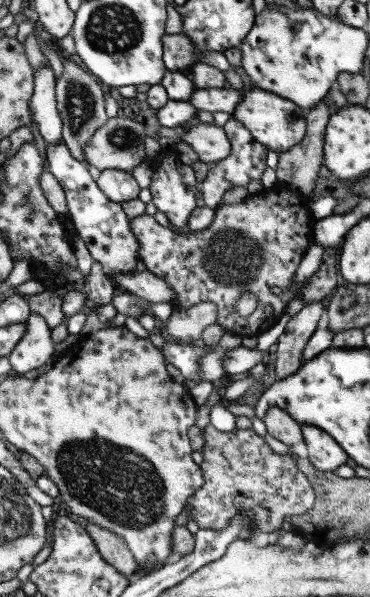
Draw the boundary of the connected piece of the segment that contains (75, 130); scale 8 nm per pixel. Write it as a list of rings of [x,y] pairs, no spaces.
[[[72,58],[61,60],[63,70],[61,76],[54,80],[54,98],[62,123],[62,144],[68,148],[68,152],[74,160],[81,162],[95,174],[85,161],[84,148],[93,137],[95,130],[108,122],[104,111],[104,93],[101,91],[101,86],[97,84],[97,79],[88,71],[82,70],[79,63],[73,61]]]

